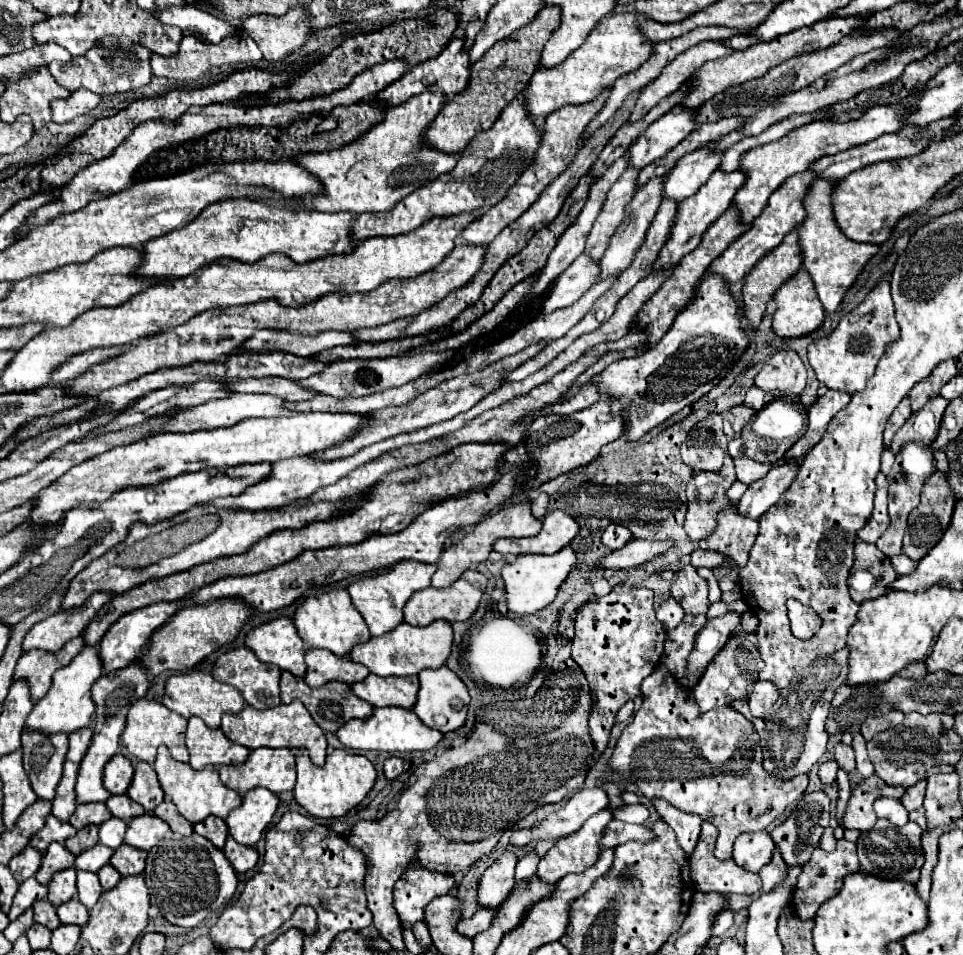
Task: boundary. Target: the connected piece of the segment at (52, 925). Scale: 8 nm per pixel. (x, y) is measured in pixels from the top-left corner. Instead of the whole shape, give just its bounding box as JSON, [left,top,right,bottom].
[32,899,60,931]

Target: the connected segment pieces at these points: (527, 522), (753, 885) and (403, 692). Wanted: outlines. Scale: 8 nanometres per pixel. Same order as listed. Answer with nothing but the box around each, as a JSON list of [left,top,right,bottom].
[[432,501,542,587],[690,825,760,893],[352,673,418,709]]

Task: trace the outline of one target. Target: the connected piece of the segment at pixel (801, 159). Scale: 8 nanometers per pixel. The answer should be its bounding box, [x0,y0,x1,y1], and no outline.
[734,105,904,225]

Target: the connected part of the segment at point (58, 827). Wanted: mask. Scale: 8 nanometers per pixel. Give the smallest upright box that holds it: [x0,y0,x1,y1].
[30,815,76,853]

